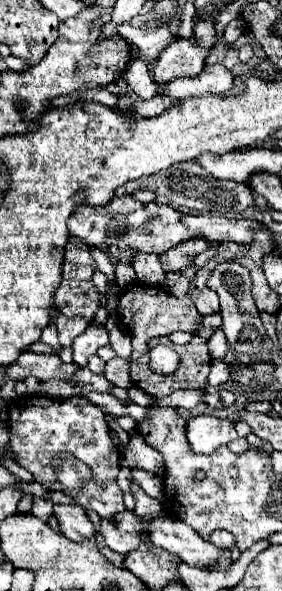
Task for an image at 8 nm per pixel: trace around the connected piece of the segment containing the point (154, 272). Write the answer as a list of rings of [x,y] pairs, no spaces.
[[[143,252],[133,254],[133,268],[137,272],[137,280],[149,286],[161,286],[165,280],[165,272],[161,268],[159,256],[155,254],[147,254],[147,256],[143,256]]]

